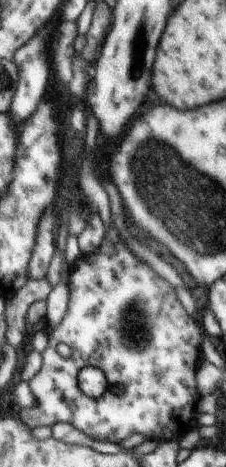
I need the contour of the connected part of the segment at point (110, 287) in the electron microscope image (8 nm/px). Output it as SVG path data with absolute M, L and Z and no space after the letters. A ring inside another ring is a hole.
M115 226L107 228L105 232L105 240L101 242L101 246L83 256L80 261L70 265L69 270L69 302L65 316L63 320L59 322L57 328L52 329L48 335L48 344L45 350L42 352L42 367L40 370L28 381L33 398L35 400L35 406L31 408L22 408L20 411L20 418L25 422L25 426L29 428L41 428L41 426L53 426L57 422L68 422L71 426L77 428L87 436L93 438L93 440L105 440L105 442L113 442L113 444L120 443L123 438L129 438L133 434L142 434L145 438L163 438L163 440L177 440L183 436L183 432L189 430L189 422L191 422L191 416L193 416L193 408L195 408L195 402L197 402L197 390L195 390L195 346L199 346L201 350L201 327L202 324L198 320L195 320L191 315L187 313L183 304L178 300L175 288L167 282L164 278L159 276L149 264L141 262L139 258L135 258L127 246L123 244L121 236L119 236L119 230ZM64 342L71 348L71 356L63 358L56 349L57 344ZM84 366L95 366L100 368L107 378L108 389L106 392L98 398L91 398L85 395L80 389L77 383L77 374L79 370ZM112 386L123 386L123 394L115 394L109 389Z

